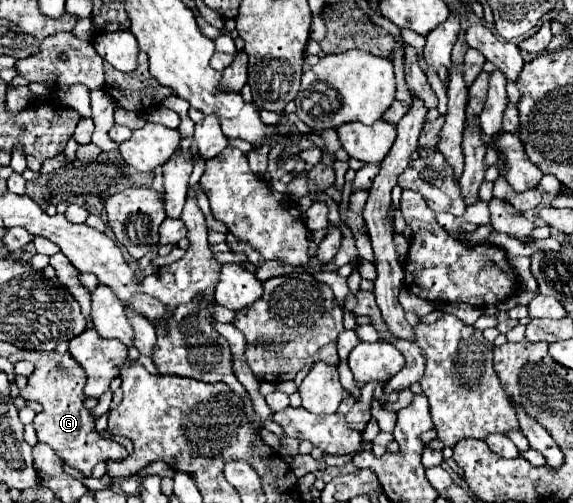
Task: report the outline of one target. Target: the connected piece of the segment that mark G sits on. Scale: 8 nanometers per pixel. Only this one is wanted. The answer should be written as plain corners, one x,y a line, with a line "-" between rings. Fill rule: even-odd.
27,356
27,360
33,362
35,376
47,376
47,386
27,386
25,390
21,390
21,396
25,400
35,400
43,406
43,410
33,420
39,442
49,444
65,464
81,470
85,476
91,474
91,468
97,462
127,456
127,450
119,442
95,434
95,422
89,416
89,410
83,406
85,370
71,356

